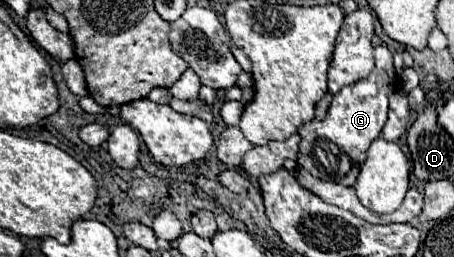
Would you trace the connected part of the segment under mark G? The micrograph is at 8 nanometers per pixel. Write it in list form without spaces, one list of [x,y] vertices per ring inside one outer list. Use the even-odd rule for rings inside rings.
[[[378,45],[374,51],[374,57],[376,57],[376,67],[374,67],[372,75],[368,75],[366,79],[360,79],[358,83],[342,87],[334,95],[334,101],[332,101],[324,121],[314,119],[314,121],[302,125],[298,131],[302,137],[298,157],[304,153],[312,153],[312,149],[316,149],[316,153],[312,153],[314,169],[306,167],[306,171],[310,171],[318,179],[330,179],[330,181],[352,187],[358,179],[360,165],[366,161],[366,151],[368,151],[370,143],[374,139],[378,139],[382,133],[382,127],[388,119],[386,117],[388,97],[396,91],[398,75],[394,71],[392,53],[386,47]]]

